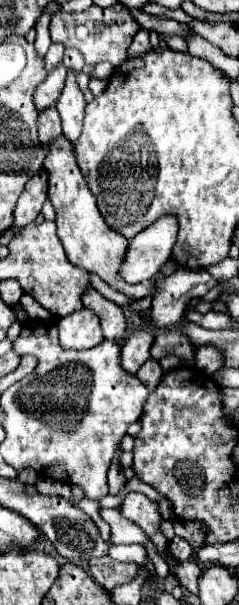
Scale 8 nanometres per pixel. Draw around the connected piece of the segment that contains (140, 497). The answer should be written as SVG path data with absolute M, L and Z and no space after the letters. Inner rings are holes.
M129 492L127 498L125 498L125 502L121 504L121 514L125 518L129 518L131 522L139 524L143 528L143 532L151 538L151 542L157 546L159 554L165 560L171 562L171 558L167 556L167 538L159 530L159 524L163 522L163 518L159 514L157 502L151 502L141 492Z

